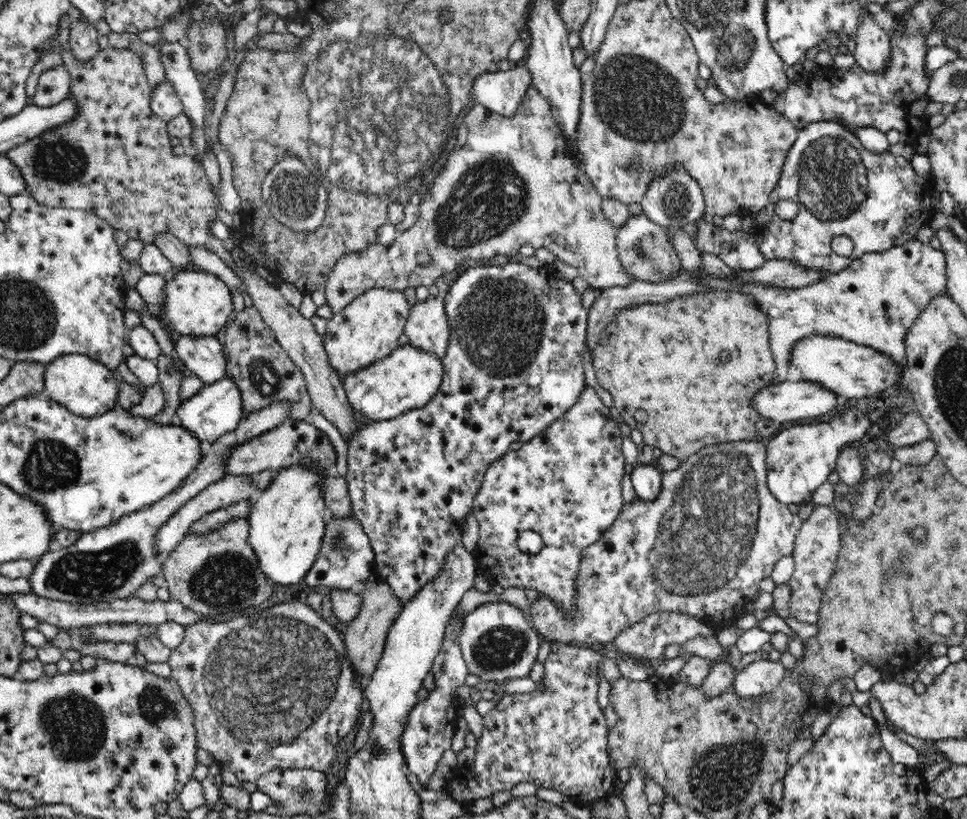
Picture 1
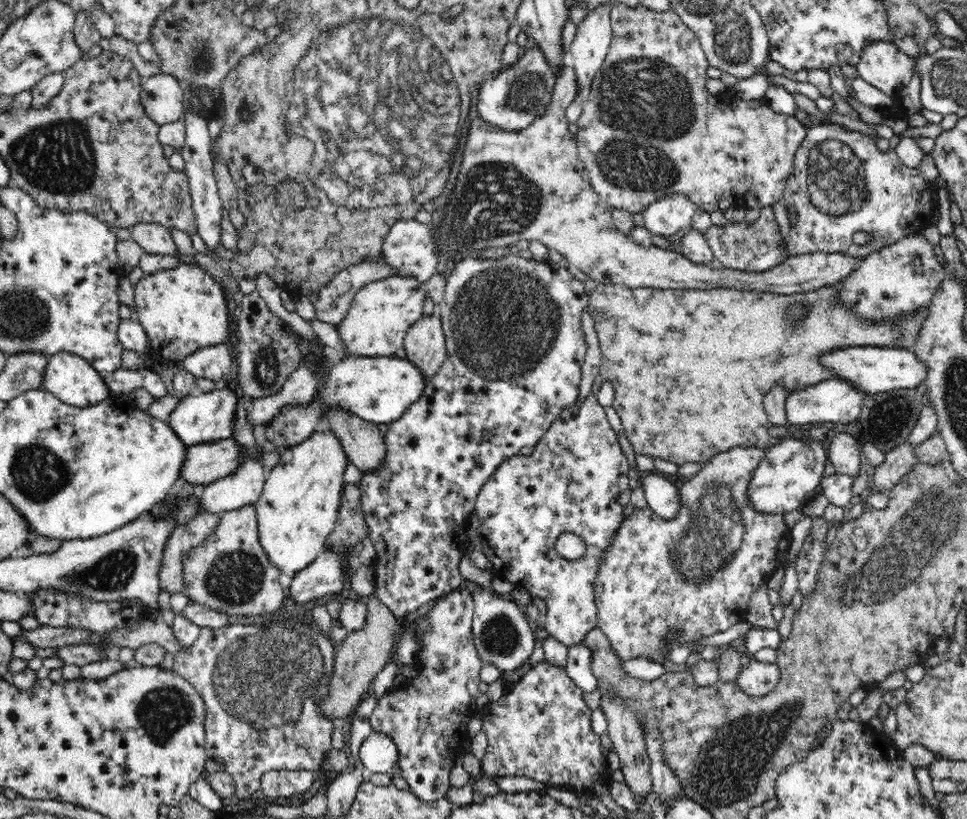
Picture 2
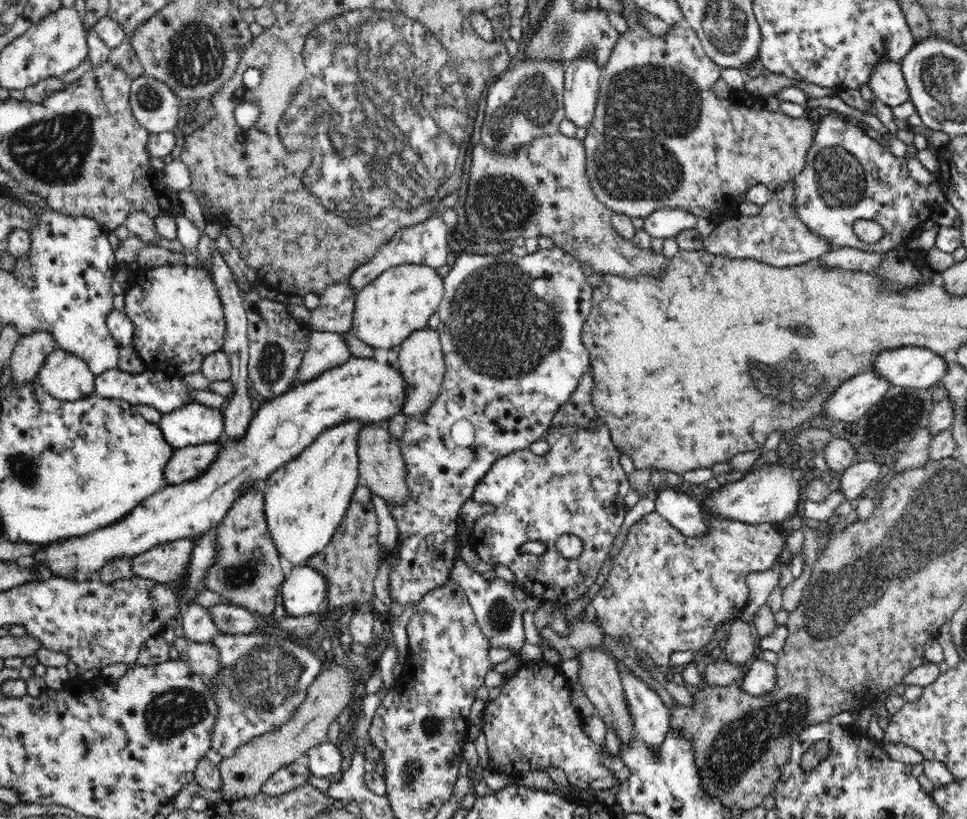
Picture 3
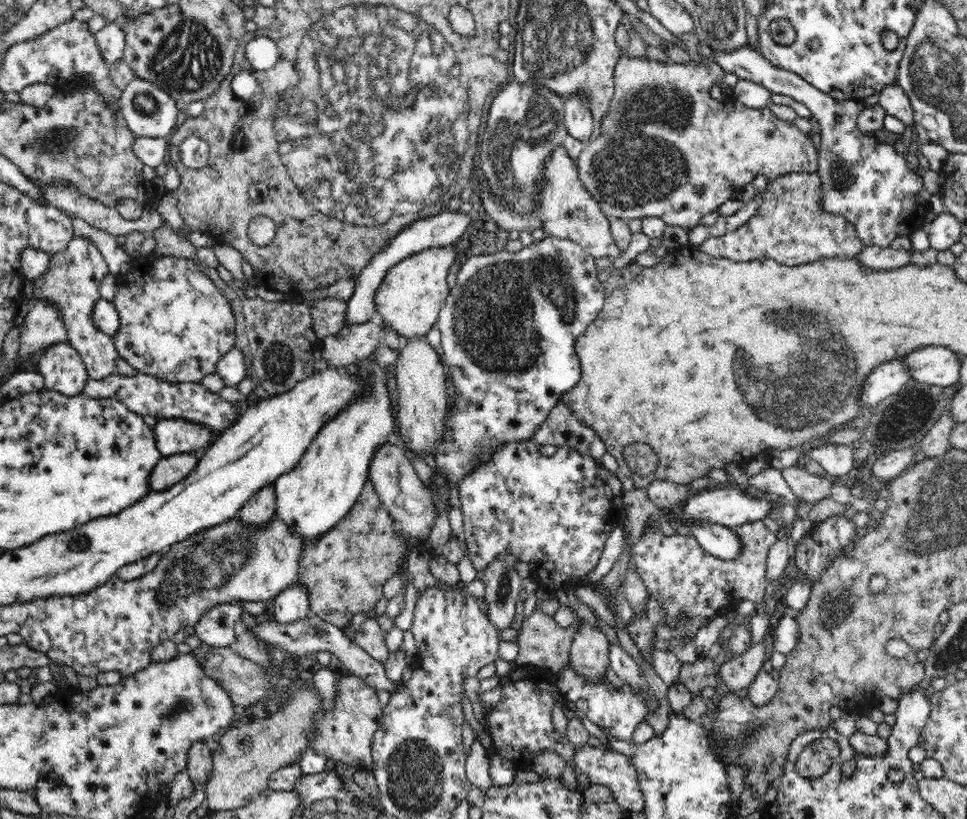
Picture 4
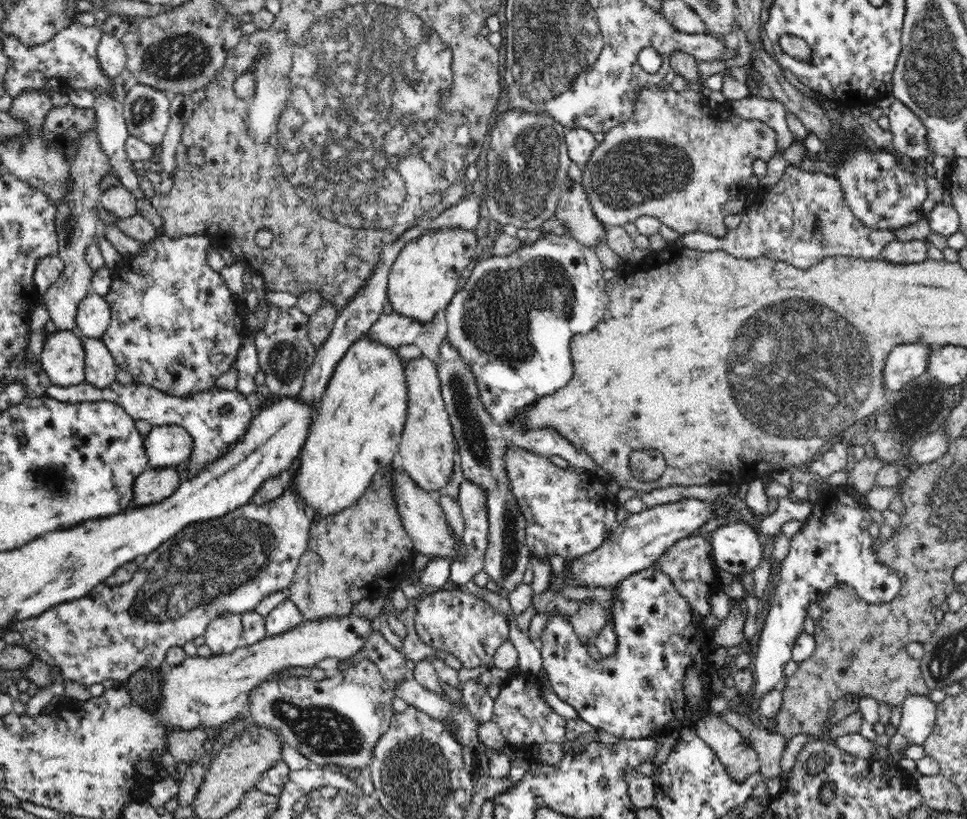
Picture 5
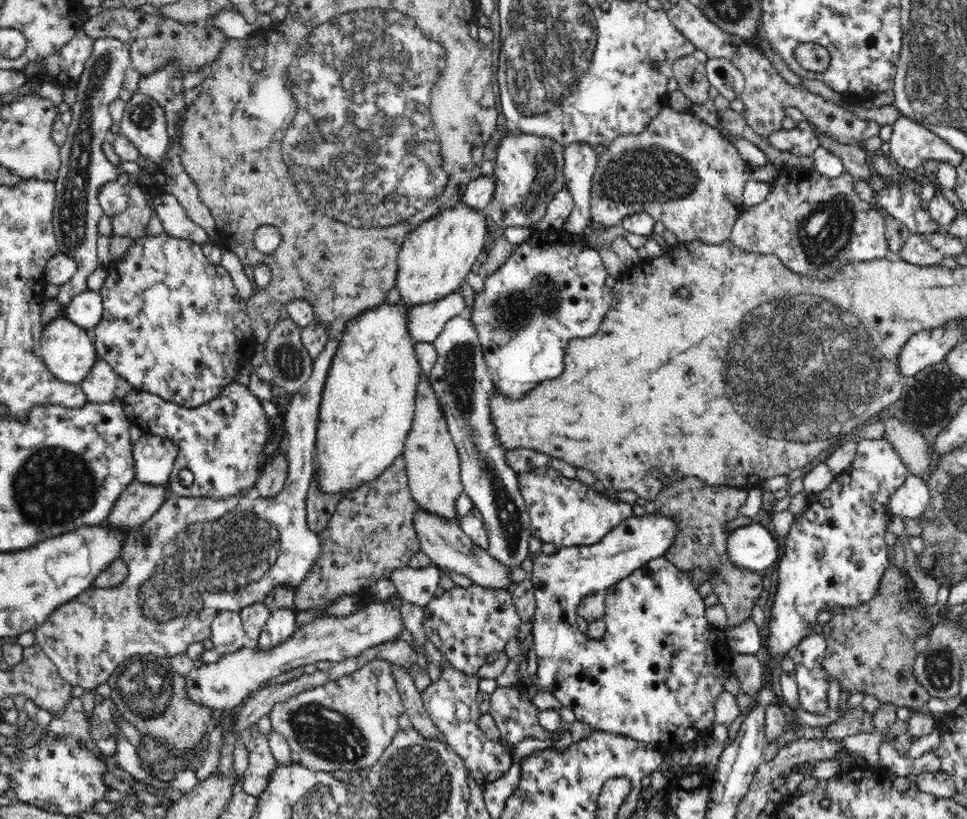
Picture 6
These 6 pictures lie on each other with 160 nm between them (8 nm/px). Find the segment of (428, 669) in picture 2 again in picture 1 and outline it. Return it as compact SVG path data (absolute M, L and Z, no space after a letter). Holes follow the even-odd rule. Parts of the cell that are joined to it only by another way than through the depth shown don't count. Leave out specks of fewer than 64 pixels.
M454 610L449 618L444 642L432 665L436 686L428 693L428 697L418 701L415 708L408 714L407 729L403 734L404 759L407 760L407 768L418 777L423 787L429 784L444 752L451 748L460 717L459 705L455 699L456 688L462 686L468 676L468 665L465 664L464 657L461 656L460 645L457 644L457 635L460 634L462 624L464 624L464 619L456 615Z

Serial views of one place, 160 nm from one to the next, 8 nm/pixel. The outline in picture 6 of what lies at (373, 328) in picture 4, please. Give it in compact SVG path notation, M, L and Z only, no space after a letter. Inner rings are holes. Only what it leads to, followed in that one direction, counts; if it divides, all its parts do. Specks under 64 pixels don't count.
M458 293L431 305L414 306L407 311L408 331L416 342L432 343L448 321L466 315L465 311L466 300Z

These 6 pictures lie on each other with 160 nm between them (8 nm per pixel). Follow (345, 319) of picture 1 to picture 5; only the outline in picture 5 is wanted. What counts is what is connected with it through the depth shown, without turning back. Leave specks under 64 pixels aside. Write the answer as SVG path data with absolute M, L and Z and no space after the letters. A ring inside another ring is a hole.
M466 229L434 230L426 237L408 242L407 248L396 257L388 274L388 299L394 313L417 324L432 322L436 314L444 311L459 290L458 280L472 262L478 238Z

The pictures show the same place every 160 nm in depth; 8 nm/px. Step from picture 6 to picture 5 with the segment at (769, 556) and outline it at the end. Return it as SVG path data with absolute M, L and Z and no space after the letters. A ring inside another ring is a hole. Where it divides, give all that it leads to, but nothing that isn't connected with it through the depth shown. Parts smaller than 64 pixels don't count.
M736 521L710 532L711 554L718 568L742 575L762 562L763 538L746 522Z

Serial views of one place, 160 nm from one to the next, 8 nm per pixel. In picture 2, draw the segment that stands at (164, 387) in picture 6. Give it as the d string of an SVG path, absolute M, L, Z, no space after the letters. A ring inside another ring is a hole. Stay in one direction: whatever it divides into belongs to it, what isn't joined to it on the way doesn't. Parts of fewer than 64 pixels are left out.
M183 260L172 270L145 275L133 288L136 306L132 310L150 338L146 357L151 362L163 359L182 363L200 348L228 342L231 318L227 295L204 268L191 260Z

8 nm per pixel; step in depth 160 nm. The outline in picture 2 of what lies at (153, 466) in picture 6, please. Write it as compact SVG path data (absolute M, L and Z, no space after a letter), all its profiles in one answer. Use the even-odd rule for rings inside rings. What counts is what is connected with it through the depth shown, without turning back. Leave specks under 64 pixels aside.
M231 383L223 384L212 392L195 391L180 399L176 408L170 413L166 423L175 431L186 445L199 445L230 438L234 434L236 412L238 410L238 393Z

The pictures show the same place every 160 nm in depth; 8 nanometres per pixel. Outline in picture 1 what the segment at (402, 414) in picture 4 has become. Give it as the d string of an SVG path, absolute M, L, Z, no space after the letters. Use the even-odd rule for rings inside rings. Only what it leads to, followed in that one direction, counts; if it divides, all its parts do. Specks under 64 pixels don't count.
M431 296L422 303L412 306L408 321L405 322L404 332L412 346L422 347L423 350L434 352L439 358L444 358L451 337L450 319L442 296Z

